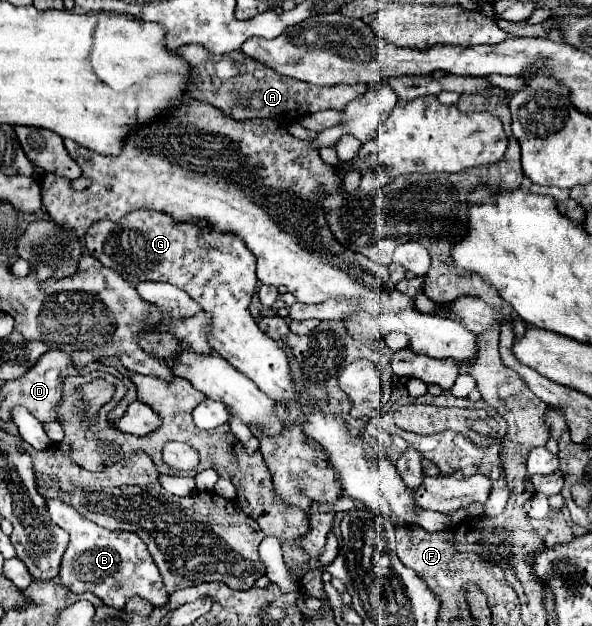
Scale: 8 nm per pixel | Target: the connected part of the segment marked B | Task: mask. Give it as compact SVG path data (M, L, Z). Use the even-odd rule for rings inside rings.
M48 500L48 510L52 522L60 524L70 534L70 544L60 566L60 582L68 590L72 590L74 594L92 592L104 604L116 610L122 610L126 600L132 596L142 596L152 602L152 606L164 606L168 602L160 570L154 564L148 548L136 534L100 528L94 522L80 518L76 510L64 506L64 502L60 500Z

